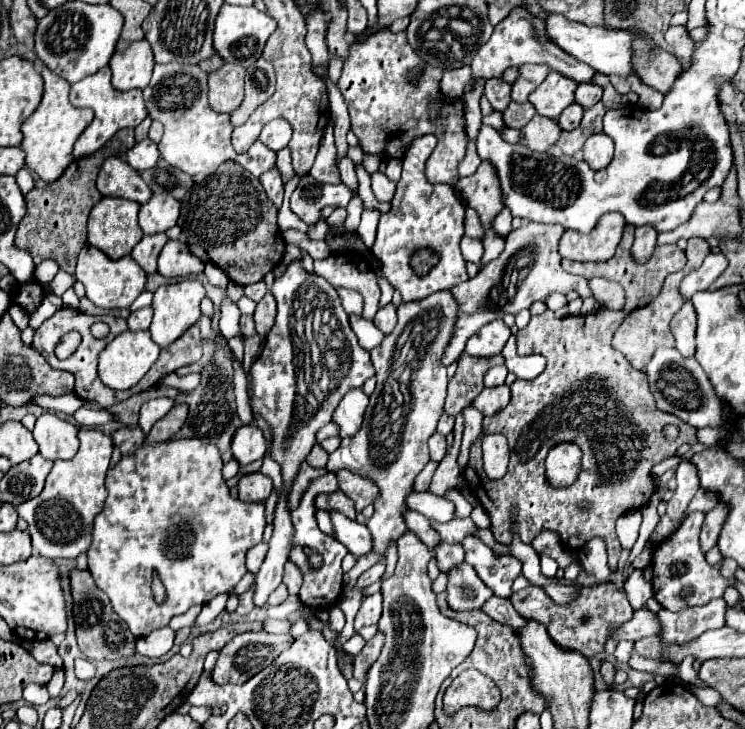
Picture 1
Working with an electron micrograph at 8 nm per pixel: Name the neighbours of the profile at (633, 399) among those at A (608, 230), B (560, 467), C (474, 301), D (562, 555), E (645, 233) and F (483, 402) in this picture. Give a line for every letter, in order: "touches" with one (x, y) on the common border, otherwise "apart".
A: touches (590, 260)
B: touches (546, 458)
C: touches (570, 272)
D: touches (551, 530)
E: touches (638, 259)
F: touches (502, 408)

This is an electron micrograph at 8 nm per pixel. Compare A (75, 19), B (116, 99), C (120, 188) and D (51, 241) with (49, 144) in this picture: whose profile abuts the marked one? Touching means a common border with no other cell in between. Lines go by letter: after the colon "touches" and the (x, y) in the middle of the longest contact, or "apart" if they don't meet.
A: touches (56, 73)
B: touches (86, 126)
C: apart
D: touches (62, 173)

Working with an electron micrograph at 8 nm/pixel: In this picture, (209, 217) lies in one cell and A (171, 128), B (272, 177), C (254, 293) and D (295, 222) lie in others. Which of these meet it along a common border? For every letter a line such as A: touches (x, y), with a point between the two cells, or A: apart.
A: touches (224, 162)
B: touches (266, 194)
C: touches (252, 282)
D: touches (277, 223)

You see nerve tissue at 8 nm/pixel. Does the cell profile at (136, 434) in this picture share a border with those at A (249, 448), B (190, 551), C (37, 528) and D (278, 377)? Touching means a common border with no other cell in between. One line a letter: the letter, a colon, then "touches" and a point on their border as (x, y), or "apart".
A: apart
B: touches (134, 452)
C: touches (112, 442)
D: apart

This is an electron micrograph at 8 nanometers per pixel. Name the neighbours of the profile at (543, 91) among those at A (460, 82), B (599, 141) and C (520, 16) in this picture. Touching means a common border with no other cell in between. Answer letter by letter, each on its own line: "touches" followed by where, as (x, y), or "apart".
A: apart
B: apart
C: touches (565, 75)

